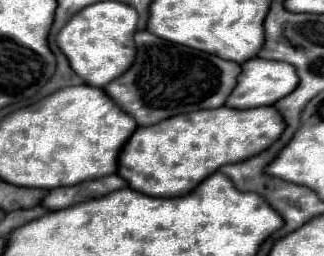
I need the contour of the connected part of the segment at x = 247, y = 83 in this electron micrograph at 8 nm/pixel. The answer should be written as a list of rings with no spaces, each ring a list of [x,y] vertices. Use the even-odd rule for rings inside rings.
[[[252,57],[242,63],[242,73],[226,107],[250,109],[262,105],[274,105],[274,101],[286,97],[290,89],[296,89],[298,75],[296,69],[282,61],[266,61],[262,57]]]

